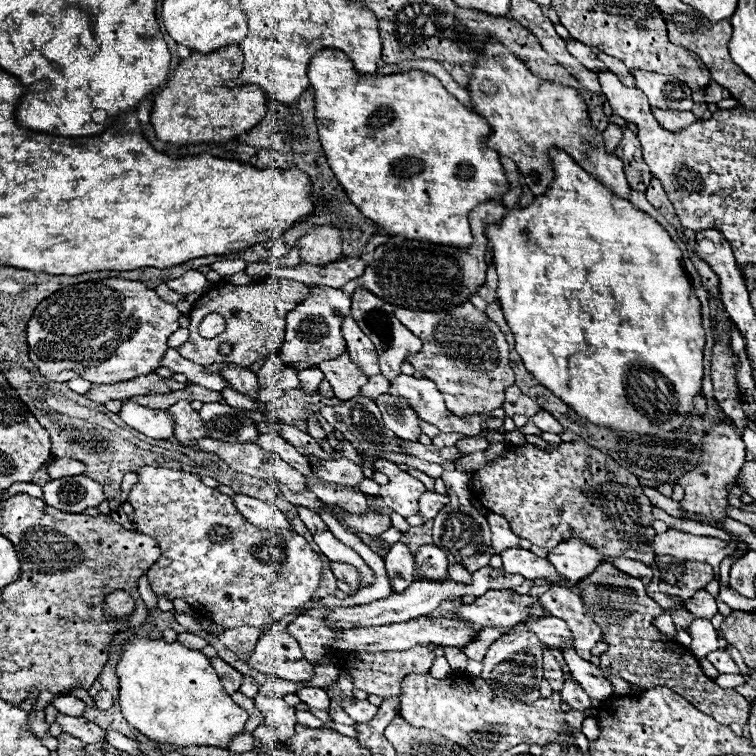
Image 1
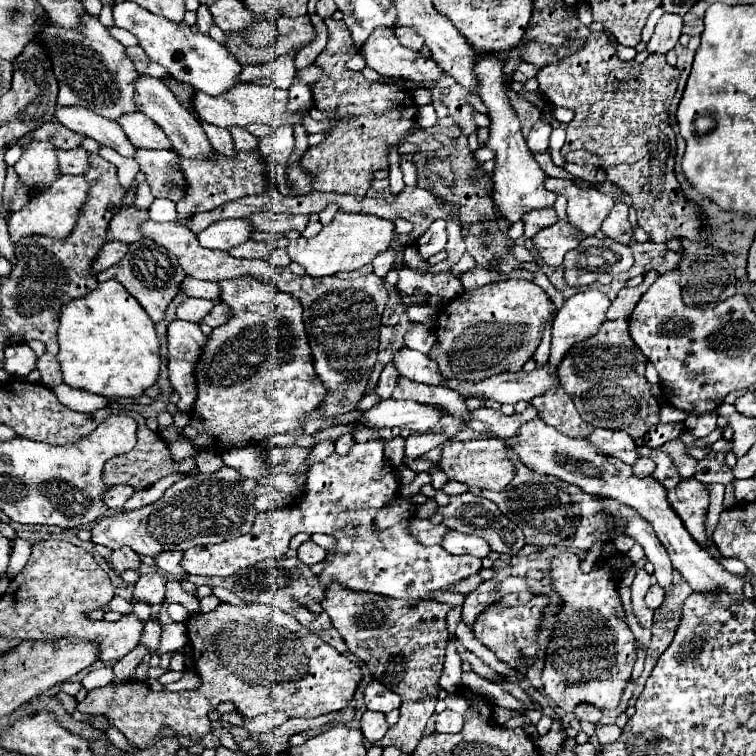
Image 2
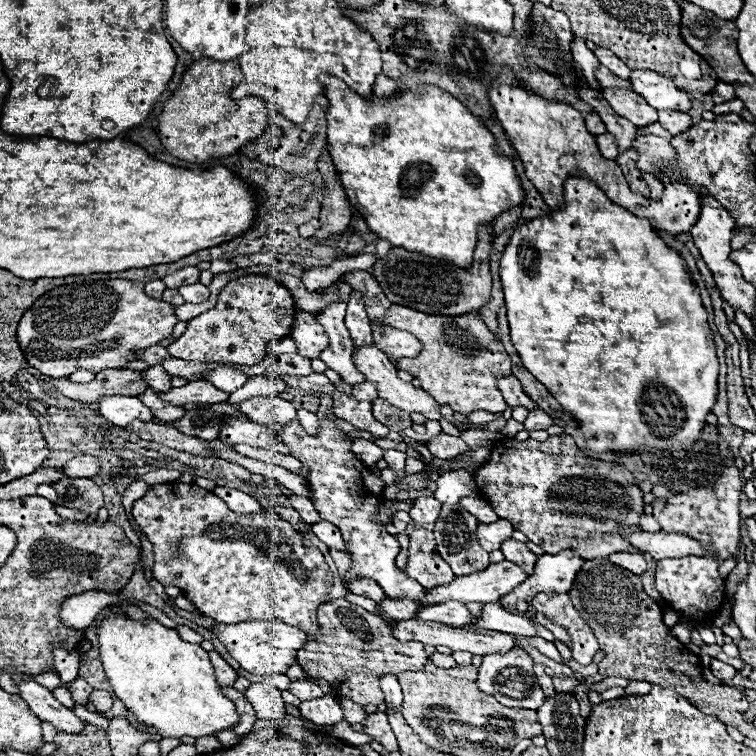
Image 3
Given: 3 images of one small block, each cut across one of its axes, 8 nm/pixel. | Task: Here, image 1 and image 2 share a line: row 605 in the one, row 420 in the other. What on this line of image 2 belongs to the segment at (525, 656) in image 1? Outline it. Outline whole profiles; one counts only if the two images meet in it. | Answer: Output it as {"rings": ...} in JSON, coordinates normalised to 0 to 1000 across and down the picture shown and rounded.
{"rings":[[[714,553],[693,561],[683,579],[672,585],[683,601],[688,603],[690,614],[696,614],[701,622],[712,627],[728,627],[735,630],[751,640],[762,640],[775,653],[791,653],[812,659],[823,667],[831,667],[833,672],[844,675],[865,698],[870,714],[881,725],[892,754],[897,754],[910,775],[918,783],[939,783],[947,778],[955,778],[974,799],[984,791],[984,765],[976,759],[968,759],[958,754],[944,738],[937,735],[937,730],[913,709],[913,704],[905,698],[902,688],[894,683],[894,677],[886,672],[881,661],[881,646],[870,640],[865,632],[844,632],[836,627],[836,619],[825,614],[823,608],[815,608],[810,603],[794,601],[791,593],[780,590],[772,579],[754,579],[741,571],[735,571],[730,563],[722,563]]]}

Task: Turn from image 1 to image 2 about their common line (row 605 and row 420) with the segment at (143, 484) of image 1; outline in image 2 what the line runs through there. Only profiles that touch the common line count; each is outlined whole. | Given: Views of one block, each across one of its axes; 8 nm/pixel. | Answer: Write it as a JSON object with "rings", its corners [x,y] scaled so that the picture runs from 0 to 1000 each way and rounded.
{"rings":[[[307,368],[291,370],[291,394],[307,407],[307,418],[302,429],[283,434],[275,444],[272,455],[267,458],[267,468],[257,487],[259,503],[259,532],[251,542],[251,558],[243,566],[233,566],[230,561],[222,566],[209,569],[217,585],[228,587],[230,582],[241,579],[249,582],[257,593],[286,598],[288,601],[288,582],[294,593],[325,593],[333,587],[349,587],[357,577],[386,577],[394,579],[402,574],[399,561],[415,545],[429,526],[434,524],[431,511],[415,492],[413,481],[413,463],[407,455],[407,444],[399,426],[399,402],[362,376],[341,373],[336,368]]]}

